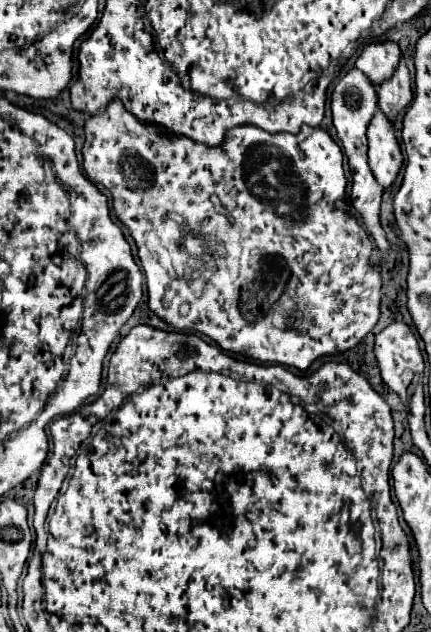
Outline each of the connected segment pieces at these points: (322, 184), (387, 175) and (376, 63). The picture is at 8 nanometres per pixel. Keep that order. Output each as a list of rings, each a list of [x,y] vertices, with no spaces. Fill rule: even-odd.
[[[120,100],[108,104],[108,108],[86,120],[84,124],[86,142],[82,148],[82,166],[86,176],[96,182],[104,184],[110,190],[114,212],[120,222],[130,230],[138,246],[140,266],[146,274],[148,282],[148,308],[164,318],[174,330],[190,330],[210,336],[218,342],[220,348],[230,352],[240,352],[248,358],[270,362],[270,364],[284,364],[294,366],[298,370],[306,370],[318,356],[338,354],[354,348],[378,322],[380,318],[380,296],[382,296],[382,280],[380,270],[372,266],[372,242],[366,230],[358,224],[358,220],[348,210],[346,202],[346,176],[344,176],[344,154],[340,146],[330,138],[330,134],[322,128],[312,130],[304,126],[298,134],[268,134],[254,126],[240,126],[236,130],[228,130],[224,142],[218,148],[200,146],[190,138],[172,138],[154,126],[144,126],[136,122],[136,118],[122,106]],[[216,214],[222,214],[218,220]],[[272,290],[286,290],[278,298],[270,294]],[[268,298],[268,310],[262,310],[262,300]]]
[[[378,110],[378,114],[368,124],[368,166],[384,190],[394,184],[402,162],[404,158],[392,124]]]
[[[394,42],[370,44],[356,60],[356,68],[362,70],[374,86],[380,86],[384,80],[394,76],[400,58],[402,58],[402,52]]]

